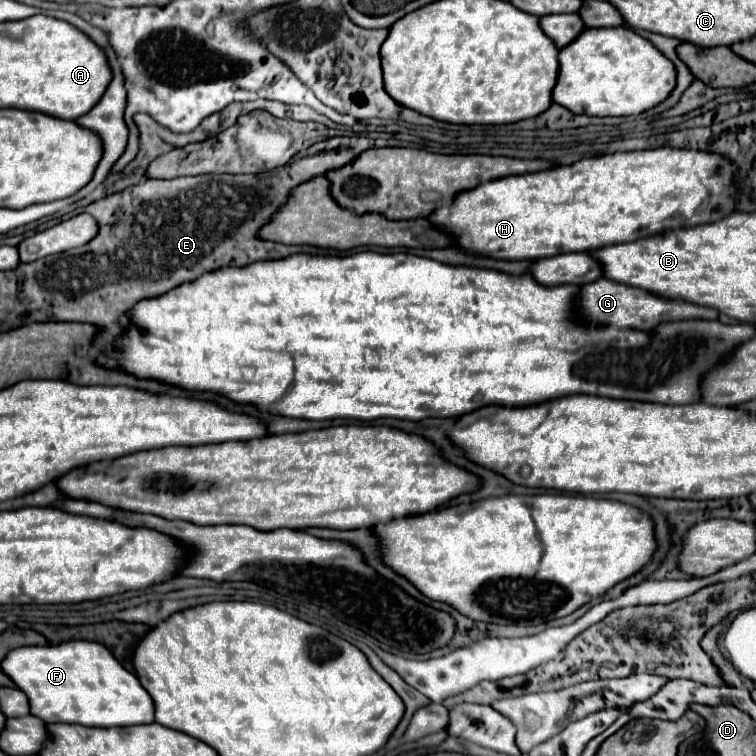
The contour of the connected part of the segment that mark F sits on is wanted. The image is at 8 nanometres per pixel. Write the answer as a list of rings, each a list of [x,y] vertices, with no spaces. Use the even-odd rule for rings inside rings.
[[[71,640],[57,646],[23,646],[9,652],[1,662],[1,668],[13,682],[27,694],[31,714],[51,722],[67,722],[81,726],[133,726],[133,724],[153,724],[155,722],[155,704],[149,692],[139,684],[137,676],[121,666],[121,662],[99,642]]]

